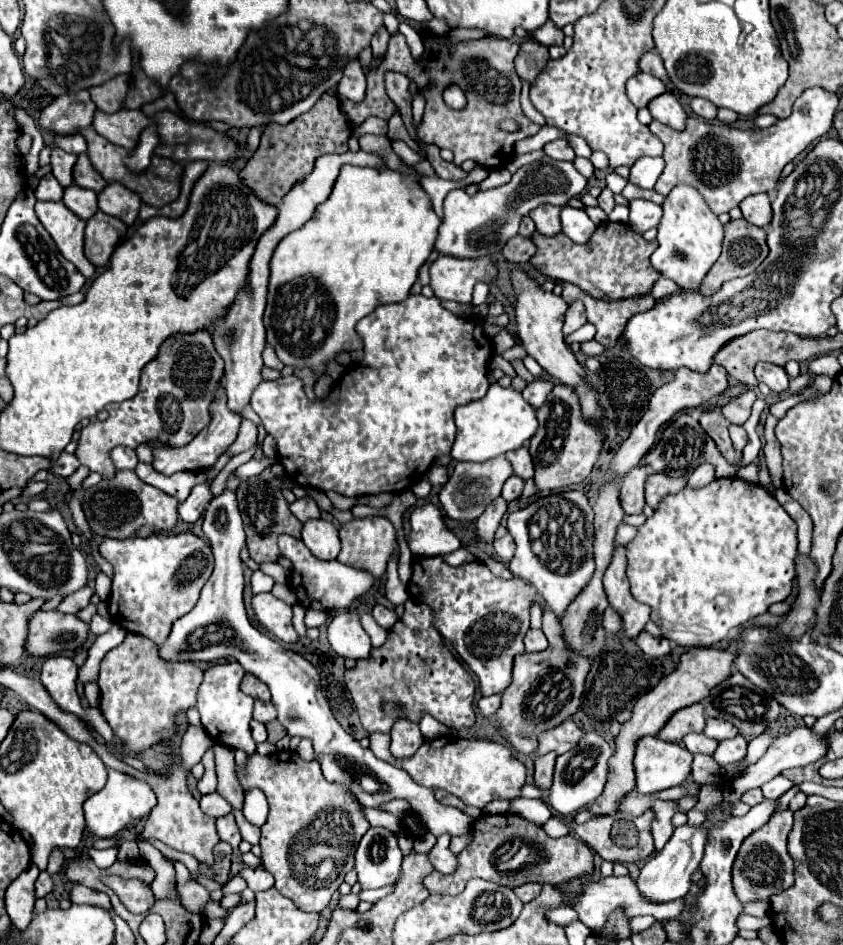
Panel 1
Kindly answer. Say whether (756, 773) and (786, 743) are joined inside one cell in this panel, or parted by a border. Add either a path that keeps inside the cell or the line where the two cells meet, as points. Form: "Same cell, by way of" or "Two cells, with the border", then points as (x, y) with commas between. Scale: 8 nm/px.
Same cell, by way of (773, 759)

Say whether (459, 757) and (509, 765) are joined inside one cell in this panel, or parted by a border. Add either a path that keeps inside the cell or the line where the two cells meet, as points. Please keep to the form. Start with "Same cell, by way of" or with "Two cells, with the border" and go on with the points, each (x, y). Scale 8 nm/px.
Same cell, by way of (484, 768), (502, 764)

